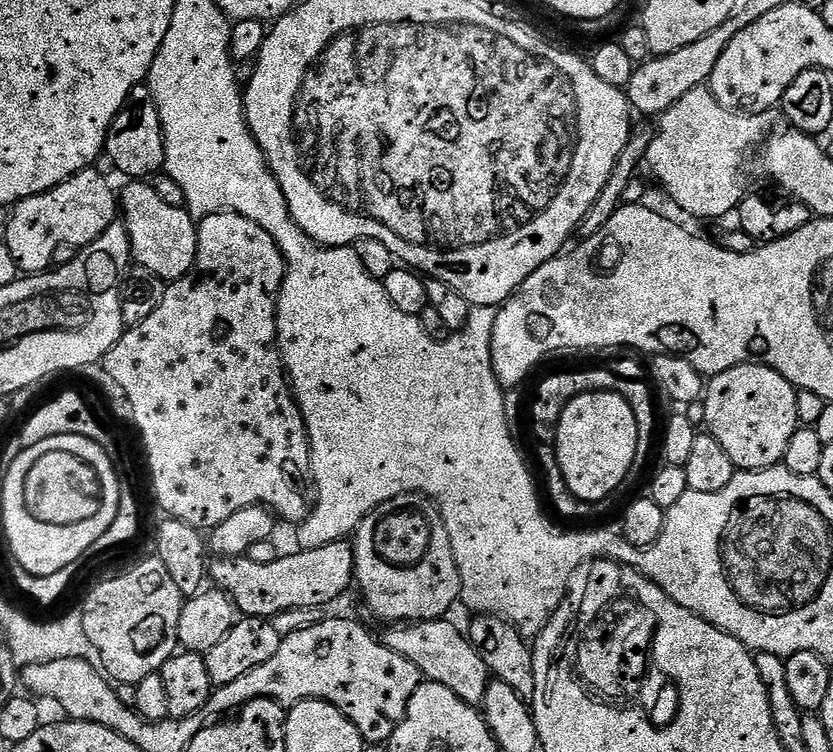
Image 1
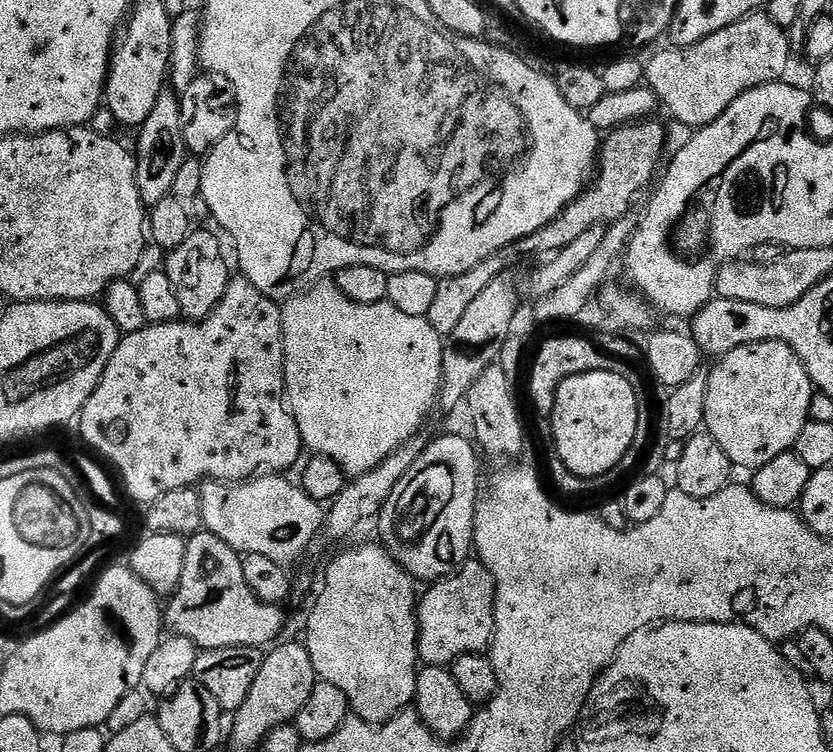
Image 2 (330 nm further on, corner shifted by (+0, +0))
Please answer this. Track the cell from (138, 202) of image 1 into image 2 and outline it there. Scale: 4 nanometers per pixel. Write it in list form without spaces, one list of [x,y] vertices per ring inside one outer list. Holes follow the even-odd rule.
[[[193,231],[173,252],[167,253],[162,270],[174,282],[174,290],[178,290],[178,306],[181,317],[188,322],[199,322],[210,315],[222,302],[228,289],[230,271],[224,261],[224,252],[220,249],[220,240],[208,232]]]

